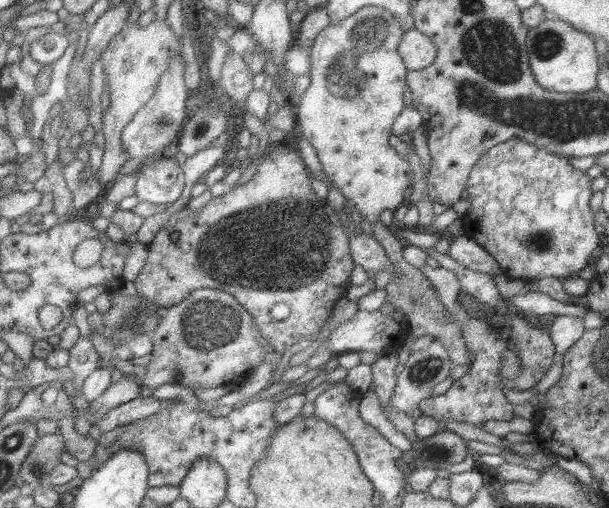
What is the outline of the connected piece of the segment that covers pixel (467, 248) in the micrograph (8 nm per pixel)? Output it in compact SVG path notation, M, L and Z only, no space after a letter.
M464 234L451 237L446 254L461 266L477 273L487 273L491 276L503 272L493 257L490 257L476 241L473 241L473 238Z

